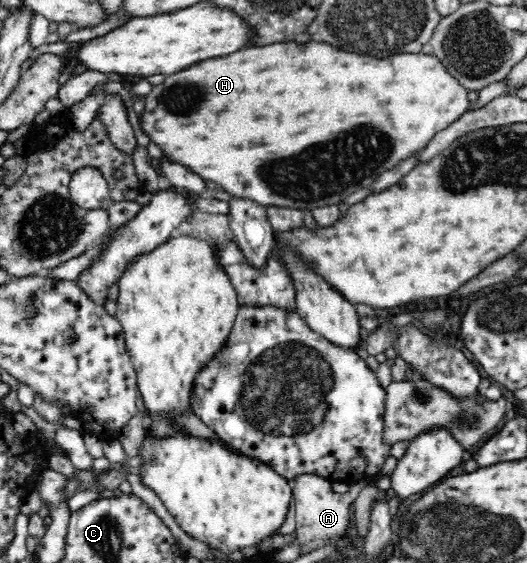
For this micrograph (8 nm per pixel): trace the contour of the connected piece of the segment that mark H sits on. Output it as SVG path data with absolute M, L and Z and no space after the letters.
M293 40L291 43L251 47L227 57L204 59L181 73L169 75L161 85L155 85L145 98L145 110L139 117L139 124L149 140L163 151L165 159L169 157L175 163L191 167L191 171L203 177L204 181L219 184L232 198L252 199L264 206L290 207L298 210L314 210L316 207L337 204L351 193L355 193L357 189L371 185L373 181L377 181L381 173L395 167L401 159L409 157L411 153L423 149L437 131L446 129L470 109L468 90L449 74L441 64L441 60L433 54L407 53L407 55L393 55L391 59L375 59L367 55L339 51L329 43L315 43L315 41L293 43Z

